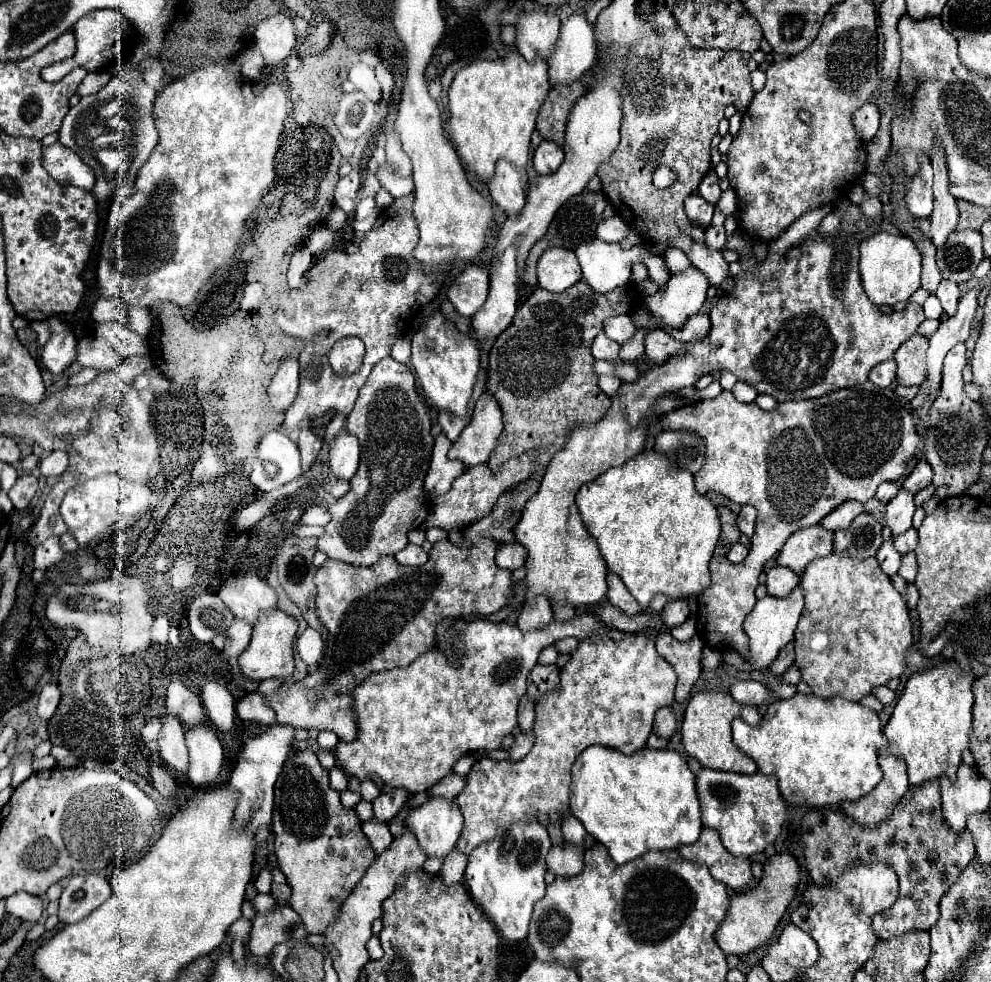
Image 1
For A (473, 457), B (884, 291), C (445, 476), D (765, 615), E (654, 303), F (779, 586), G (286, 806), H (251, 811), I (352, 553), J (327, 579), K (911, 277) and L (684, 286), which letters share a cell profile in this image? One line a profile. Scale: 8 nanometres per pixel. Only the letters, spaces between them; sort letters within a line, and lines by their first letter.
A
B K
C
D
E L
F
G
H
I
J

